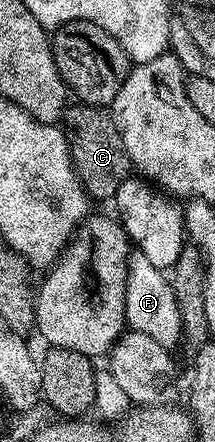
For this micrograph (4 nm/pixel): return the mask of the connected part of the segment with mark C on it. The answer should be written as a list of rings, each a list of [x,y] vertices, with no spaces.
[[[76,103],[68,107],[61,124],[67,133],[67,145],[71,147],[75,171],[79,173],[88,197],[92,201],[110,201],[117,194],[118,187],[133,176],[133,165],[125,150],[125,142],[121,142],[115,117],[106,107]]]

